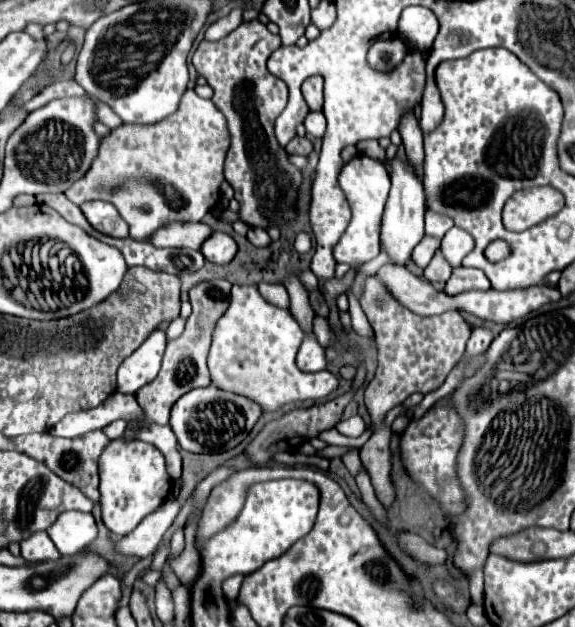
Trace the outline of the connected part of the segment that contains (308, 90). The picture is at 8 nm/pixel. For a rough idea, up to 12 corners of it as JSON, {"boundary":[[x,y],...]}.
{"boundary":[[323,78],[303,82],[303,96],[311,110],[323,106]]}

